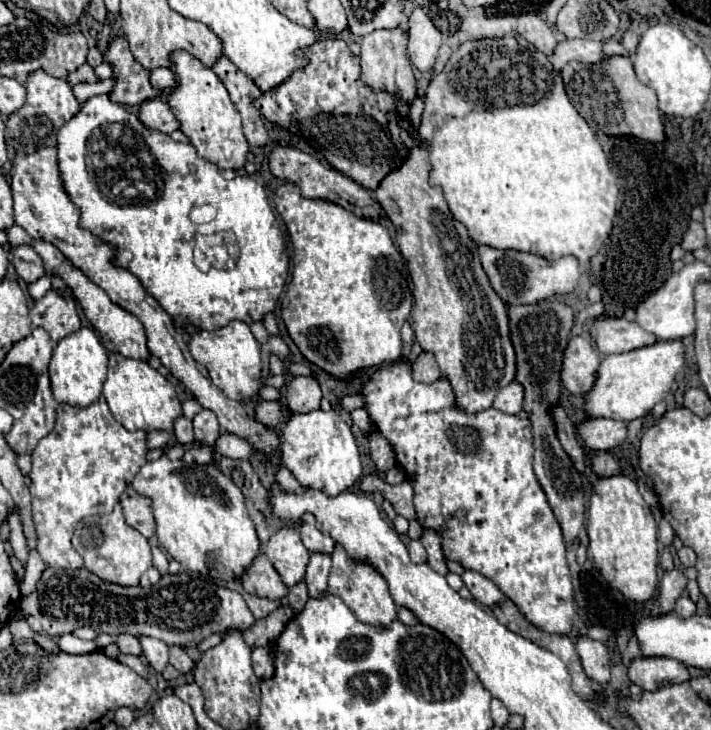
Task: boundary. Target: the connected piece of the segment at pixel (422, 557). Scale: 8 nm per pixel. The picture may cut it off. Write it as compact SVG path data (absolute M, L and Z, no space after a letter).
M412 540L408 546L408 552L410 552L412 562L426 562L426 550L420 540Z

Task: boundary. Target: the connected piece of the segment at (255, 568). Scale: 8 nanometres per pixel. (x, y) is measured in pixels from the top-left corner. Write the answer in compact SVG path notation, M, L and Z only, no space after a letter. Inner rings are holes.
M258 554L254 564L244 572L242 586L248 594L268 600L282 600L288 596L286 584L280 580L280 574L264 554Z

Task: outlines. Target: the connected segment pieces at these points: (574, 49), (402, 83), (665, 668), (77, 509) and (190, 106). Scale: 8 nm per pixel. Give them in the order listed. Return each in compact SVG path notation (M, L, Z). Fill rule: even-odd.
M576 38L576 40L560 42L556 52L550 56L550 62L552 62L554 70L562 70L570 60L578 60L586 66L600 64L604 60L602 42L588 40L588 38Z
M374 30L370 34L366 34L362 38L362 80L368 86L374 88L384 88L390 90L394 94L398 94L398 102L396 102L396 112L400 114L400 118L408 118L408 108L410 102L416 98L416 82L414 82L414 74L412 74L412 66L410 60L406 56L406 42L408 36L404 30Z
M642 656L634 658L628 664L628 678L638 684L642 690L656 690L662 684L678 684L690 680L688 668L666 656ZM682 674L682 676L680 676Z
M104 398L96 400L94 404L90 404L86 408L60 404L54 430L46 438L42 438L36 446L36 450L32 452L32 470L30 470L30 478L32 478L30 494L32 494L32 520L34 520L34 528L36 528L36 550L40 552L40 556L44 558L44 562L48 566L70 568L70 570L78 570L84 566L82 556L74 548L70 548L70 538L74 534L76 522L82 520L84 516L92 516L92 514L110 514L110 510L118 502L124 488L132 482L134 474L146 462L146 452L148 452L146 432L144 430L128 432L120 422L116 422L116 418L112 416Z
M186 52L174 54L174 64L176 66L172 70L178 74L178 86L172 92L168 104L180 122L180 130L192 140L200 158L216 164L218 168L240 170L246 164L248 142L242 132L240 114L234 110L224 84L210 68L204 68Z

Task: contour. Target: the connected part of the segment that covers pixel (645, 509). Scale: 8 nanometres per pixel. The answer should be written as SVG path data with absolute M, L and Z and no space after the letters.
M616 474L598 478L588 508L588 556L604 580L622 592L628 600L648 602L658 588L658 550L656 522L650 506L644 502L636 480Z

